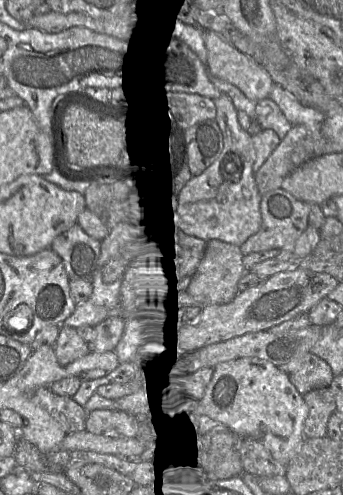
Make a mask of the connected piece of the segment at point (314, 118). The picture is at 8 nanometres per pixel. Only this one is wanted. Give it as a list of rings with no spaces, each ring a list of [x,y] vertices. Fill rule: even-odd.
[[[278,84],[273,85],[269,98],[277,104],[292,125],[322,125],[324,121],[324,114],[320,110],[302,105],[292,93]]]

